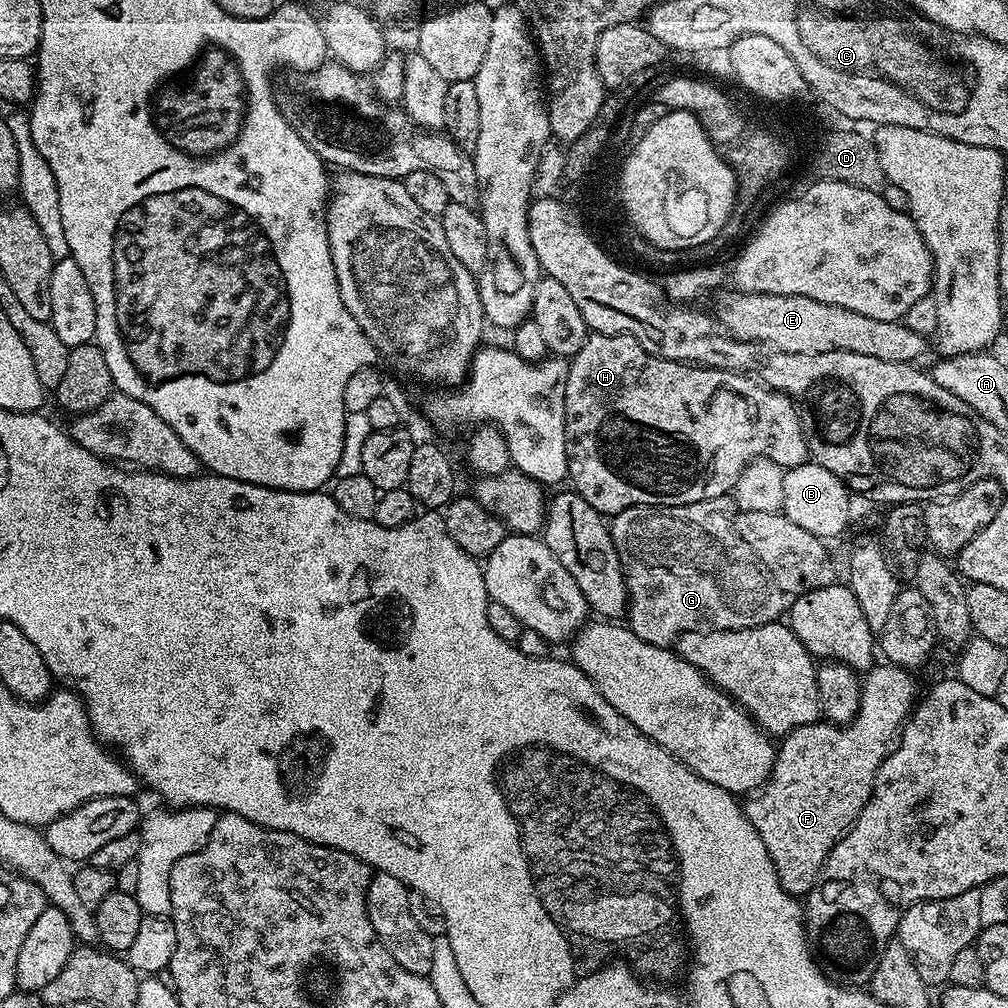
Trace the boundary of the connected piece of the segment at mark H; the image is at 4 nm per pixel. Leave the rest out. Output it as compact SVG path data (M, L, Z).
M601 332L589 334L584 339L583 346L580 347L572 357L568 360L568 377L566 378L566 394L564 395L564 434L566 436L566 458L568 459L568 480L571 487L579 494L583 500L590 502L590 506L594 506L594 510L598 510L605 517L611 518L616 513L626 510L627 508L635 508L637 506L659 506L669 508L670 506L686 506L690 502L702 502L710 498L718 498L719 496L728 496L732 489L735 488L738 478L742 474L742 470L752 460L769 460L778 465L779 468L789 469L797 468L799 464L809 463L810 453L808 450L808 440L804 432L800 429L800 416L797 405L792 397L784 395L783 392L773 392L772 389L764 387L759 380L753 380L750 376L745 376L743 372L727 372L721 368L702 368L698 364L684 364L680 360L667 360L661 356L651 356L648 351L641 346L632 336L607 336Z

